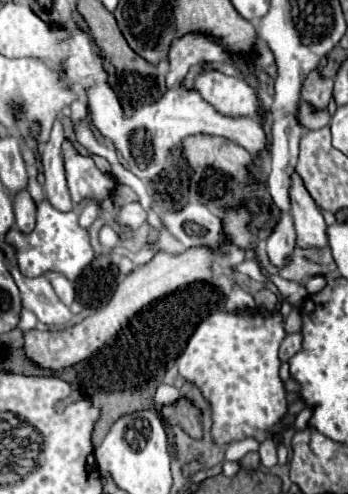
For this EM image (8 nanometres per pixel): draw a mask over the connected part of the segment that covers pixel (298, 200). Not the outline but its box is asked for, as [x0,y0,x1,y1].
[291,173,327,249]

